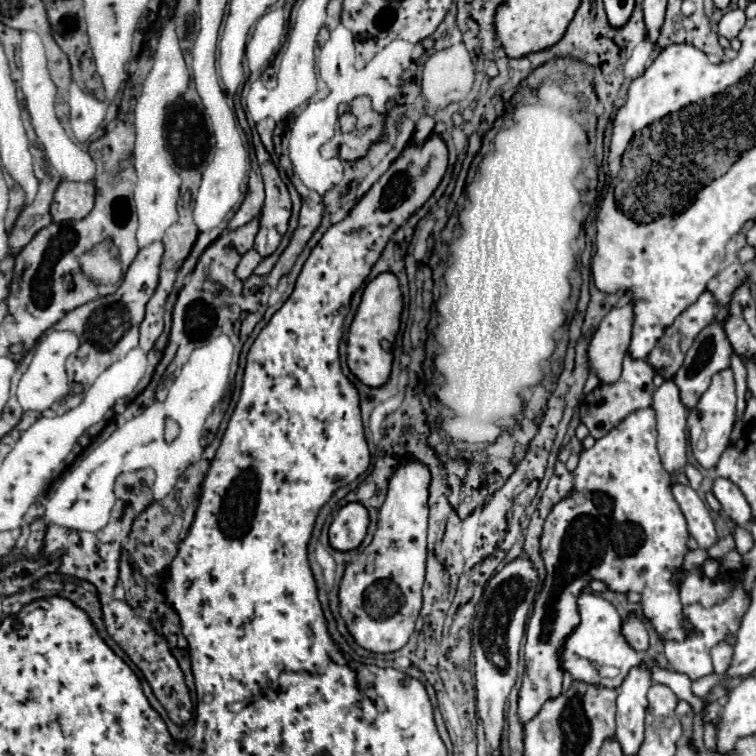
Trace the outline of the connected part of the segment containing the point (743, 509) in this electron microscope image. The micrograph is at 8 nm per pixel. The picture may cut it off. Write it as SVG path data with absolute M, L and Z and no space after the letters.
M716 478L712 492L714 492L714 496L718 498L718 502L722 504L722 510L724 510L738 526L744 526L746 522L752 520L750 506L748 506L744 494L742 494L740 488L734 486L730 480L726 480L726 478Z

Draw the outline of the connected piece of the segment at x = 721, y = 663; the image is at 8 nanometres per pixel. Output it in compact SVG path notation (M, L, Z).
M720 642L718 646L712 648L712 662L714 662L714 672L716 674L726 674L730 662L732 662L732 646L726 642Z

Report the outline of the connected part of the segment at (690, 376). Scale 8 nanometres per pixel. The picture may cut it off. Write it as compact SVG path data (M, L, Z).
M712 322L710 326L706 326L698 334L698 338L694 340L692 348L686 354L684 364L680 366L680 370L672 378L676 382L676 386L678 386L678 390L680 390L680 400L684 402L684 406L688 410L696 408L696 402L708 390L710 376L714 376L716 372L720 372L720 370L724 370L724 368L730 366L730 354L732 354L732 346L730 346L730 342L728 342L728 338L724 334L724 328L718 322Z

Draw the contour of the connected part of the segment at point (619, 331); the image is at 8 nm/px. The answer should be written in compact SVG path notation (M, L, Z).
M632 302L610 310L600 322L590 348L590 370L598 374L600 382L616 382L622 370L622 358L628 352L634 324Z

